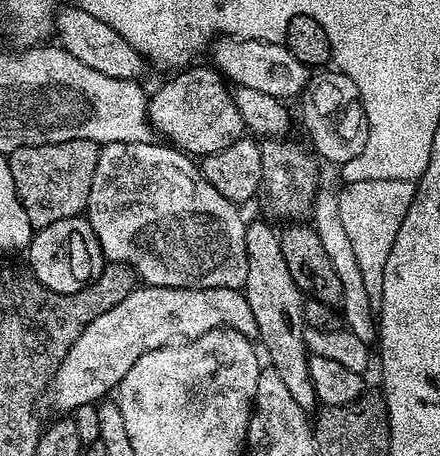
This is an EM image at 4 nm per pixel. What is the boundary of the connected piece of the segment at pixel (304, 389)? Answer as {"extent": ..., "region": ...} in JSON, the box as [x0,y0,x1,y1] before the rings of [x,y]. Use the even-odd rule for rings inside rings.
{"extent":[244,220,318,410],"region":[[[257,220],[254,222],[246,223],[245,226],[245,249],[247,250],[247,282],[244,286],[244,294],[247,298],[247,306],[251,306],[251,314],[255,314],[255,326],[257,327],[257,336],[259,337],[259,344],[261,340],[260,347],[263,349],[265,347],[265,352],[269,355],[268,363],[275,371],[279,374],[279,378],[283,378],[283,383],[287,385],[287,390],[291,393],[291,398],[295,398],[295,402],[299,402],[299,406],[306,410],[313,410],[318,407],[317,395],[315,394],[315,386],[311,386],[311,378],[309,377],[309,358],[310,351],[305,347],[305,319],[303,318],[303,306],[305,305],[305,300],[303,299],[303,294],[299,290],[299,286],[295,282],[295,278],[291,278],[291,270],[287,270],[287,262],[283,258],[281,253],[281,237],[279,235],[278,229],[272,228],[269,224],[264,224],[263,221]]]}

